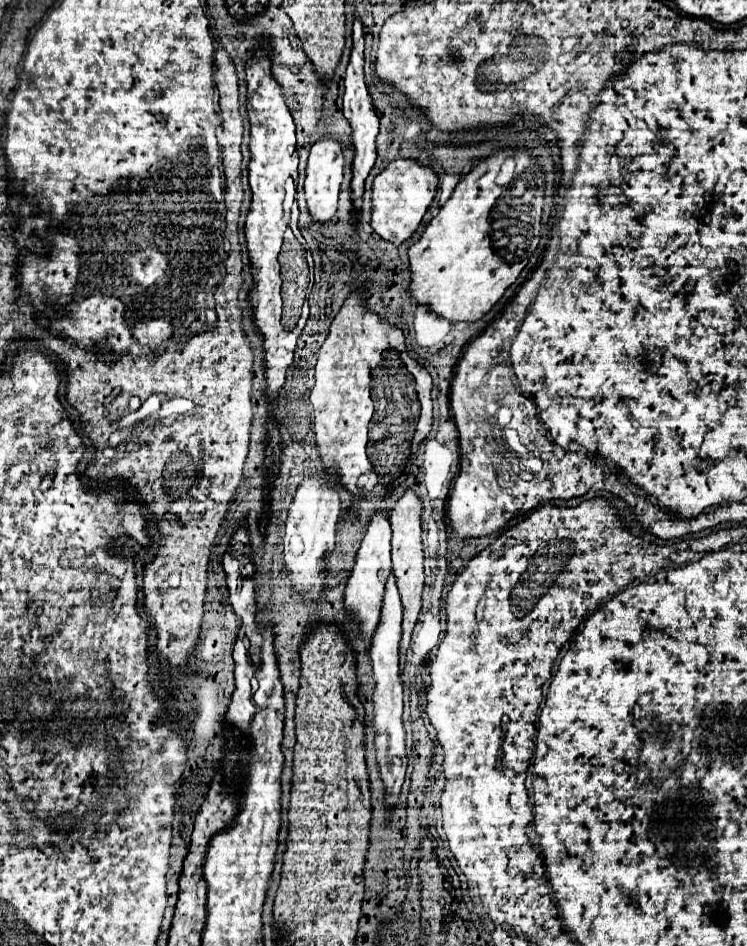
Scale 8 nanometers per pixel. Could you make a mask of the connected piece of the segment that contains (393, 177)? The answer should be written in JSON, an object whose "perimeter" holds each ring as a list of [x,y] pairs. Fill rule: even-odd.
{"perimeter":[[[395,160],[373,180],[371,226],[387,242],[399,246],[419,228],[423,214],[431,206],[437,190],[437,174],[415,160]]]}

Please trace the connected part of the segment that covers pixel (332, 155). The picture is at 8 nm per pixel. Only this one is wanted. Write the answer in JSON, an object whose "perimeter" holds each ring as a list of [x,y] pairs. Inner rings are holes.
{"perimeter":[[[333,138],[311,146],[305,178],[307,208],[313,222],[327,224],[337,212],[339,186],[343,180],[343,150]]]}

